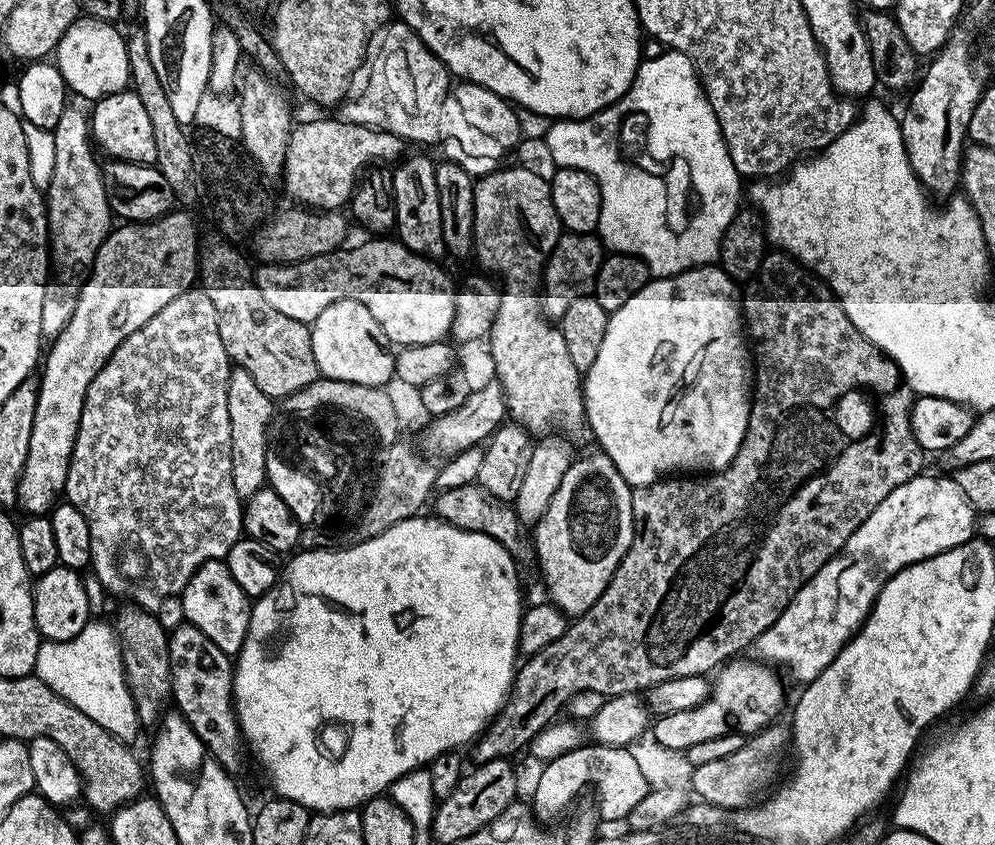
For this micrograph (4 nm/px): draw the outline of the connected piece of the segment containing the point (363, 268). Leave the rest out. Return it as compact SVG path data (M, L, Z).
M368 239L370 240L357 248L344 246L335 252L318 254L314 258L306 258L293 264L264 264L260 269L255 269L254 283L266 302L274 306L279 313L309 326L318 318L318 314L322 314L322 310L326 310L326 306L339 300L353 300L362 302L362 306L370 310L374 322L382 326L382 334L386 334L386 338L393 345L429 344L444 340L452 331L456 294L451 287L448 289L448 284L436 265L439 263L433 262L429 257L414 254L400 243L399 239Z

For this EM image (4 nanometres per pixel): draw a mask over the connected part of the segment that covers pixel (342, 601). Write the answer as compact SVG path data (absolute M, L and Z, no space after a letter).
M417 514L408 520L403 520L394 526L390 526L390 530L386 530L369 540L362 540L358 544L297 551L291 557L293 560L289 564L287 561L286 567L283 569L282 575L277 580L275 586L265 596L255 597L254 603L252 604L252 613L250 614L250 626L246 630L246 638L242 642L240 651L234 660L232 703L236 710L236 720L240 723L240 730L244 733L247 747L250 749L251 755L253 752L256 755L257 762L264 767L264 772L268 775L268 780L272 783L273 790L276 791L273 793L279 799L298 802L316 814L322 812L346 812L359 809L361 806L367 804L369 800L374 799L375 796L387 793L391 784L396 779L402 778L407 772L431 765L432 760L441 756L442 753L459 749L461 747L459 744L471 745L476 737L487 728L488 723L496 717L497 712L504 707L504 700L508 697L508 691L512 689L512 679L515 678L518 667L517 648L519 646L519 626L522 605L520 606L520 576L516 573L517 561L505 548L499 547L497 544L484 544L484 539L487 538L486 534L467 532L461 528L455 528L454 526L445 524L439 518L431 519L427 520L424 514Z

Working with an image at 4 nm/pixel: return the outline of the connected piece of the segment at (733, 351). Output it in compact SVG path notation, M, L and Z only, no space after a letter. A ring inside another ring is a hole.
M701 266L687 268L676 276L649 279L648 285L626 306L610 313L606 335L602 338L602 346L598 349L598 358L594 358L594 366L583 377L584 415L590 432L596 435L599 451L605 452L614 462L618 474L633 489L653 484L655 480L671 477L681 468L684 474L719 474L730 466L734 454L738 454L738 446L742 446L742 438L746 434L746 426L752 409L752 389L754 376L750 371L750 344L746 339L746 325L742 319L742 300L738 295L737 281L724 273L720 266Z

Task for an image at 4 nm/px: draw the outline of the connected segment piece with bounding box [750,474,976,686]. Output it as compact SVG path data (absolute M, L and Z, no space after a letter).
M921 474L910 479L909 482L904 482L902 486L898 486L897 489L892 490L890 494L888 494L886 498L884 498L871 512L870 516L866 518L866 522L864 522L862 526L860 526L858 530L850 536L846 542L846 546L842 548L840 553L838 553L834 558L830 558L830 562L826 562L826 566L822 566L822 570L818 570L818 574L814 574L814 578L810 578L810 582L806 582L806 586L802 586L798 590L798 594L794 594L794 598L790 602L790 606L786 606L786 610L782 610L782 614L778 618L778 622L774 622L774 626L770 626L756 641L753 642L750 649L751 655L759 658L763 663L771 664L777 669L783 670L785 673L787 673L786 671L792 672L793 678L798 682L797 685L803 686L810 683L814 678L818 678L818 674L822 674L822 670L826 670L826 666L830 666L830 662L834 662L836 655L847 646L853 634L864 624L865 618L872 613L872 607L878 598L878 594L882 590L882 586L890 579L890 577L894 574L898 574L898 570L902 570L914 562L922 562L926 558L937 556L938 553L945 552L948 549L957 548L957 546L965 544L968 540L973 539L976 532L975 508L973 508L972 504L969 503L963 494L961 494L961 490L956 484L955 479L948 476L942 477L946 478L937 479L934 476Z

